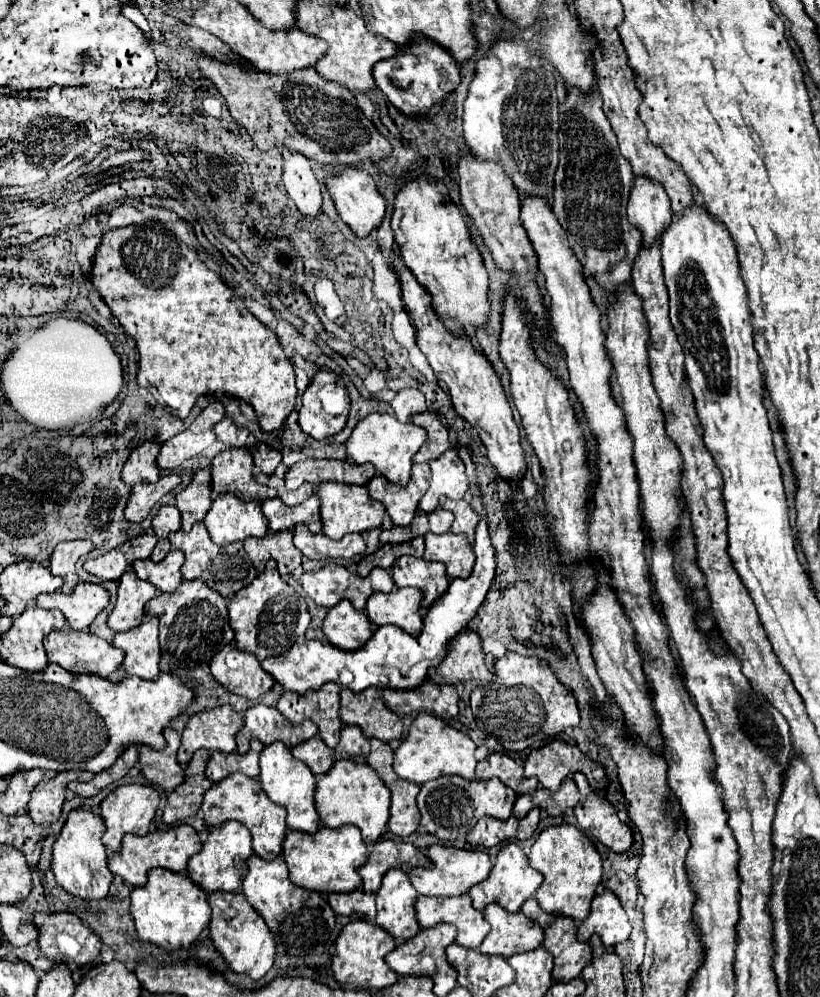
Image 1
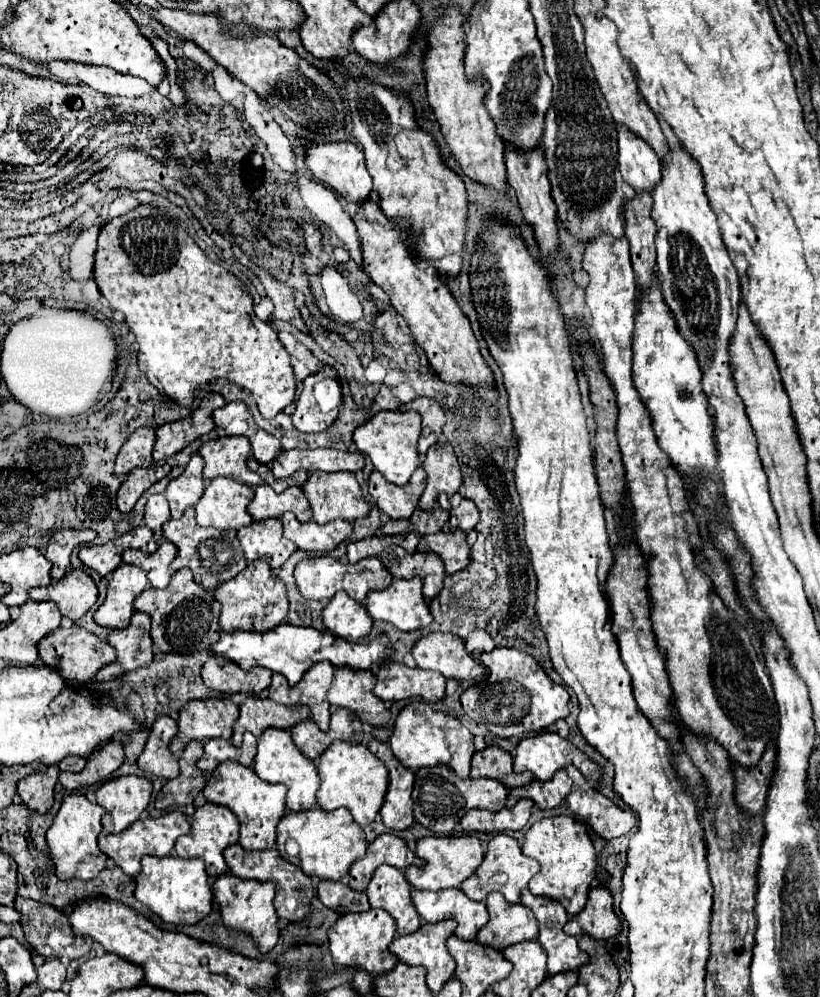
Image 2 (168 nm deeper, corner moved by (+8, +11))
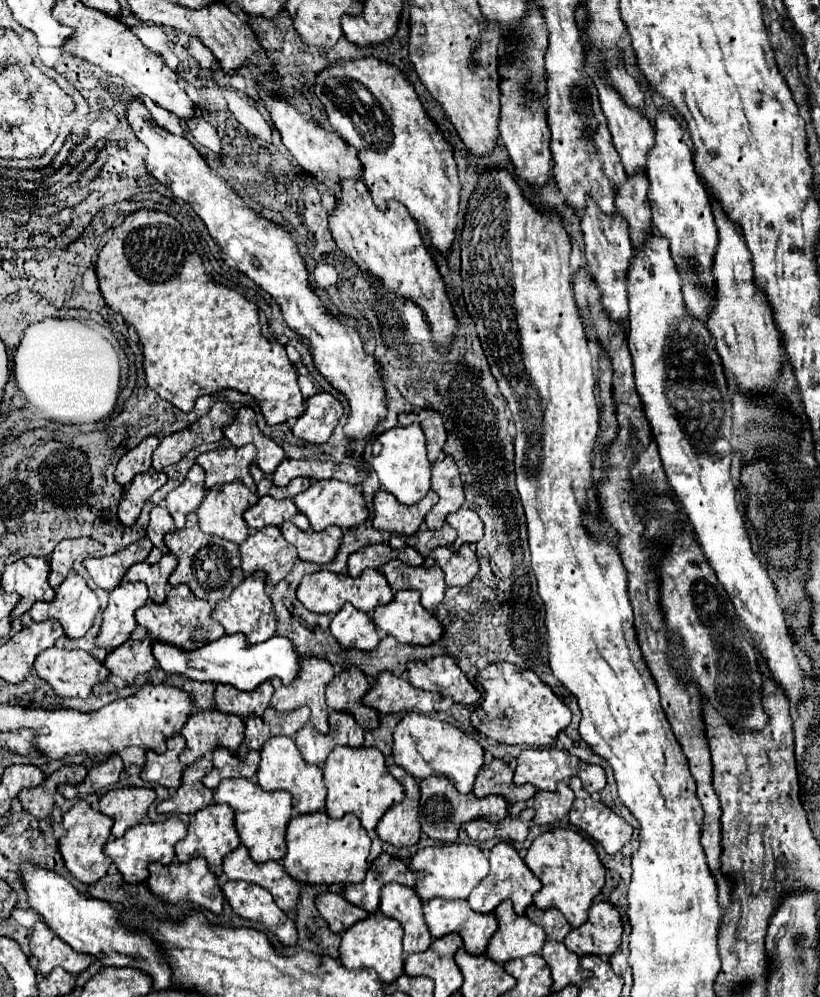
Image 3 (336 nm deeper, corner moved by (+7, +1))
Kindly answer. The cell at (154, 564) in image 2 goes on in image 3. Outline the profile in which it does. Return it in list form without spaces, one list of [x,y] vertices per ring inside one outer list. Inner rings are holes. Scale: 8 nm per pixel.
[[[168,553],[158,563],[150,565],[148,561],[136,563],[128,569],[128,581],[142,581],[150,591],[150,603],[162,603],[166,597],[166,585],[170,573],[176,569],[176,559]]]

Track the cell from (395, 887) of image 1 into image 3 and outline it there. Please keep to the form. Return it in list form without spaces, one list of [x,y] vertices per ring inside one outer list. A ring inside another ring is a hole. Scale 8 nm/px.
[[[384,885],[380,899],[380,913],[400,921],[404,929],[404,953],[422,953],[430,947],[432,935],[426,927],[420,897],[412,887]]]

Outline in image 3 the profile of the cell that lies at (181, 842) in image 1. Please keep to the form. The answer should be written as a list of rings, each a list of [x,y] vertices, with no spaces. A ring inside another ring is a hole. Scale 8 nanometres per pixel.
[[[170,817],[162,823],[140,823],[132,829],[128,829],[128,833],[124,833],[124,837],[120,839],[112,839],[106,847],[104,853],[116,863],[118,871],[122,873],[126,883],[144,883],[148,879],[148,865],[158,861],[158,863],[172,863],[174,859],[174,845],[186,837],[186,825],[182,819],[178,817]]]

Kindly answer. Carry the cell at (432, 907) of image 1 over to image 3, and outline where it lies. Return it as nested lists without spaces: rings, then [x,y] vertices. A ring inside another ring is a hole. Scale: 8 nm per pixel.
[[[432,899],[424,903],[424,919],[434,939],[448,933],[458,933],[464,939],[464,949],[472,955],[482,955],[490,937],[498,929],[498,921],[492,913],[476,913],[470,909],[468,901],[446,901]]]

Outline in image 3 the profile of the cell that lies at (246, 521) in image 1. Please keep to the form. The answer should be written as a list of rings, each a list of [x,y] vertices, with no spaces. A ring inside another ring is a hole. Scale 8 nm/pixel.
[[[224,483],[208,489],[208,495],[196,509],[198,525],[208,535],[218,535],[234,543],[242,543],[248,537],[244,511],[258,501],[244,483]]]

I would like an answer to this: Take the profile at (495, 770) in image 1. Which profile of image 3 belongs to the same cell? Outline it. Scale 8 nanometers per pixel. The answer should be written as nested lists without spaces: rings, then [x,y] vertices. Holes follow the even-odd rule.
[[[494,759],[492,763],[484,765],[476,783],[474,783],[474,795],[476,797],[486,797],[486,795],[500,795],[508,803],[518,803],[522,799],[530,799],[534,795],[532,785],[518,787],[512,781],[512,769],[502,761]]]

